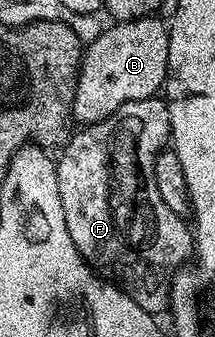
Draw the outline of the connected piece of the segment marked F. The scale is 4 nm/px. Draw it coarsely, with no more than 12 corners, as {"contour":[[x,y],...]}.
{"contour":[[160,96],[128,101],[56,158],[71,243],[164,314],[194,230],[163,203]]}

